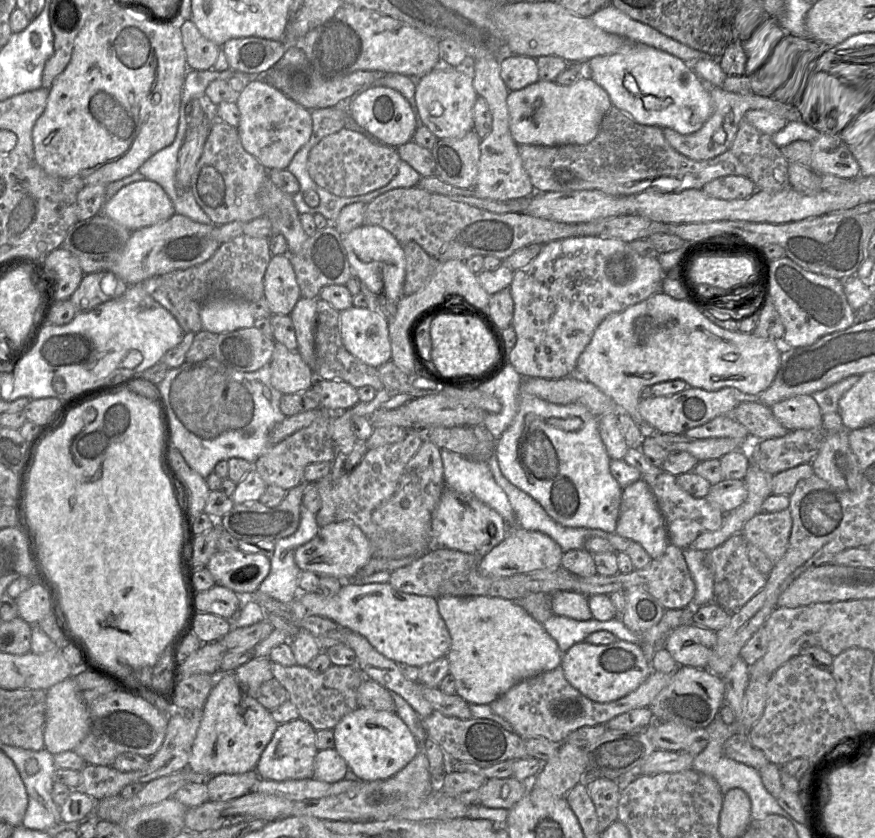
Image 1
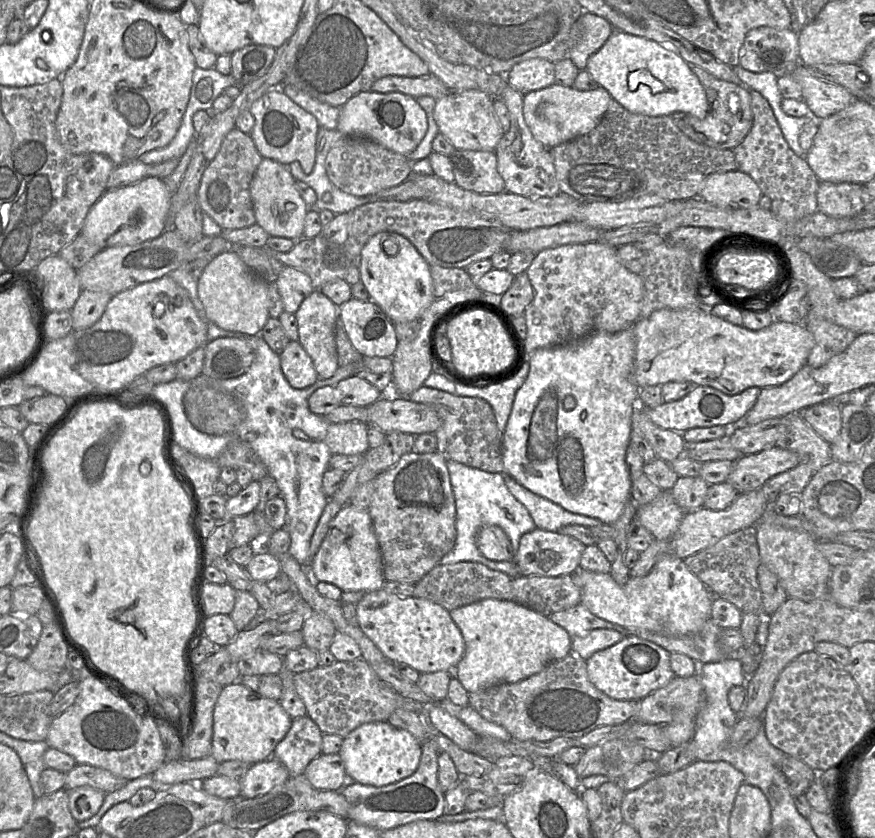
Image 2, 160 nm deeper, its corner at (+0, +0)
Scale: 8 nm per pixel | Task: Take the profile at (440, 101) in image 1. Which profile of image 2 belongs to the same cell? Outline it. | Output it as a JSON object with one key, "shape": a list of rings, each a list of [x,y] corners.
{"shape":[[[478,90],[451,92],[436,100],[433,115],[439,132],[458,150],[494,152],[505,133],[499,125],[493,99]]]}

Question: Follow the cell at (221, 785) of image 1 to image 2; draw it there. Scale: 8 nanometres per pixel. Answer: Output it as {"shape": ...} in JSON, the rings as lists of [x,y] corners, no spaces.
{"shape":[[[274,757],[252,764],[245,775],[239,779],[240,797],[252,799],[263,796],[289,778],[287,768]]]}

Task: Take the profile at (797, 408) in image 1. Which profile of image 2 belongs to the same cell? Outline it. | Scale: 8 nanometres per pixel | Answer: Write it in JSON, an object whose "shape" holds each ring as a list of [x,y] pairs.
{"shape":[[[829,401],[810,406],[800,416],[826,442],[832,444],[841,431],[841,407]]]}

